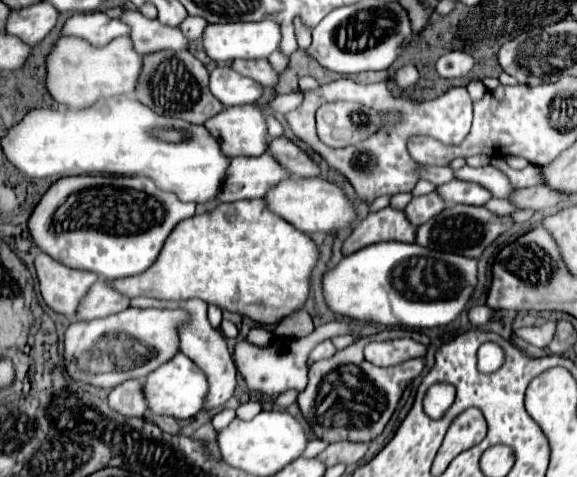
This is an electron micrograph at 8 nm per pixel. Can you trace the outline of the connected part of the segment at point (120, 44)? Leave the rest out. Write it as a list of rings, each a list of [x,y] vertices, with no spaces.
[[[60,36],[54,42],[54,46],[52,46],[52,50],[46,58],[46,90],[50,92],[50,96],[58,104],[64,104],[68,108],[88,108],[100,98],[112,98],[112,96],[120,96],[120,94],[126,94],[126,96],[134,94],[136,78],[138,78],[140,70],[142,70],[142,56],[134,52],[132,42],[126,36],[112,40],[102,48],[94,48],[88,42],[84,42],[80,38],[74,38],[74,36]]]

